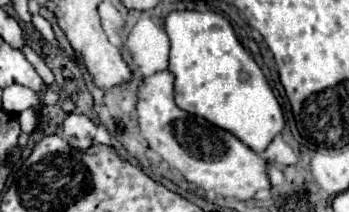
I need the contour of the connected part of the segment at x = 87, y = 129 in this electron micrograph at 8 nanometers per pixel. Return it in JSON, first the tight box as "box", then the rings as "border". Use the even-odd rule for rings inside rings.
{"box":[62,113,96,149],"border":[[[68,113],[62,129],[66,141],[74,149],[88,149],[96,137],[96,123],[90,121],[86,115],[78,115],[78,113]]]}

